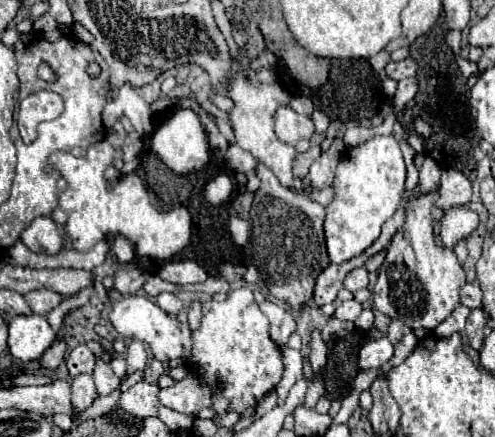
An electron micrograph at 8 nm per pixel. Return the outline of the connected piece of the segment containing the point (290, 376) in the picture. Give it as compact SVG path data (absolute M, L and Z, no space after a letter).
M282 347L282 363L284 363L284 373L282 373L280 383L276 385L278 403L284 401L290 387L302 377L302 355L300 355L300 351L294 351L290 347Z

